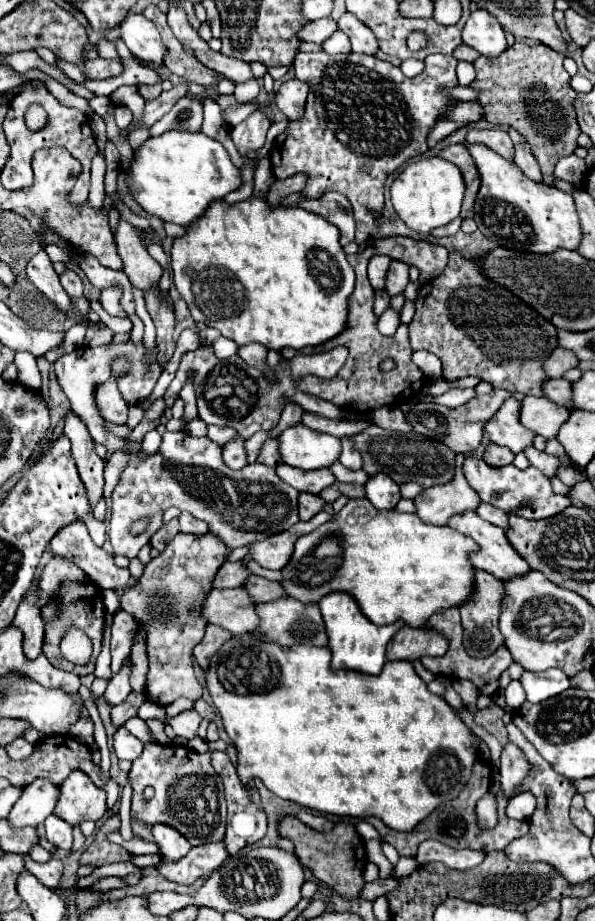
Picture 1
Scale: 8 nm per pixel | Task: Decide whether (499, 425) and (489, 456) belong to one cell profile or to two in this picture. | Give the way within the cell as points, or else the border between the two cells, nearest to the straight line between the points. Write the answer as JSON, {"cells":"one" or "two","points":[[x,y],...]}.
{"cells":"two","points":[[492,442],[496,445],[500,445],[500,447],[510,449],[510,451],[514,453],[515,456]]}

